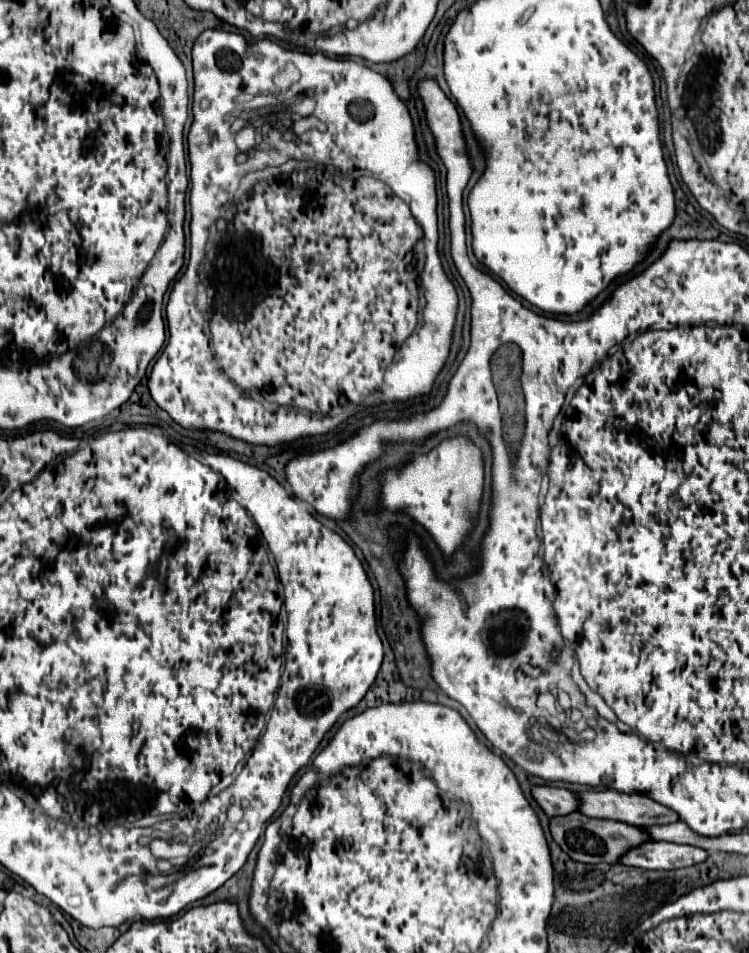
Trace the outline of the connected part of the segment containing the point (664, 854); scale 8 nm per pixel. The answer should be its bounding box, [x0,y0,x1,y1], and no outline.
[619,841,707,869]

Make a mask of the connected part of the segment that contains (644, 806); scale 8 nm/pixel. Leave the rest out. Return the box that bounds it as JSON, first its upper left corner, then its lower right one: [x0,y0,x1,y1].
[579,789,679,827]

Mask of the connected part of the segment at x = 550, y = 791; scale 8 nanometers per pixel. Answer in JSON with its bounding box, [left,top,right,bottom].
[533,787,579,817]

